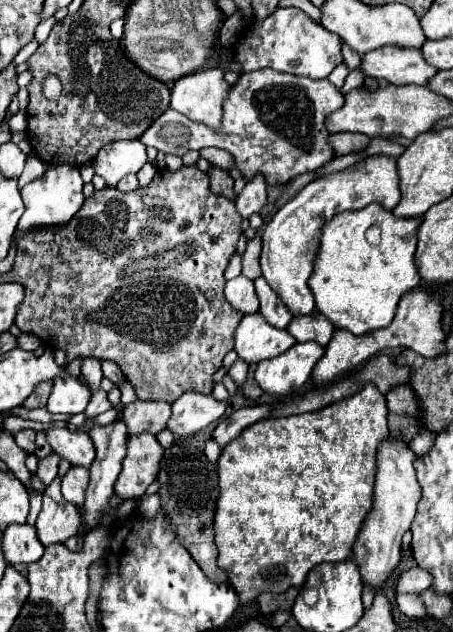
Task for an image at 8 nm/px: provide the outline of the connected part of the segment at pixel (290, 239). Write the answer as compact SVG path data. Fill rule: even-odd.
M387 155L367 157L353 167L331 173L327 177L311 181L305 189L297 193L295 199L285 203L269 225L263 229L263 251L261 251L261 269L263 277L271 289L281 297L293 315L309 315L315 311L315 301L307 279L313 271L313 261L319 247L321 227L333 215L347 209L361 209L373 201L379 201L385 209L393 209L399 203L399 175L397 159Z

